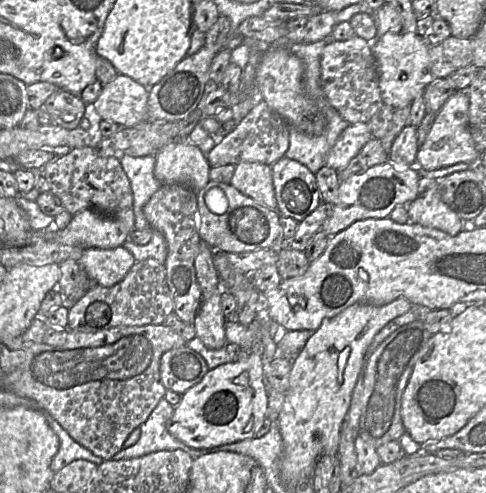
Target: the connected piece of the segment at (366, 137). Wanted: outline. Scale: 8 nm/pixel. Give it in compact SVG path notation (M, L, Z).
M367 123L349 125L340 134L329 151L326 166L336 171L343 170L372 137L370 127Z

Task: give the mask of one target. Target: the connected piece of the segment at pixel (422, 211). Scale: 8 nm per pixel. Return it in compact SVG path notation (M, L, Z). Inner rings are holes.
M420 178L418 196L407 209L411 223L435 228L451 236L465 230L465 220L443 202L436 179Z

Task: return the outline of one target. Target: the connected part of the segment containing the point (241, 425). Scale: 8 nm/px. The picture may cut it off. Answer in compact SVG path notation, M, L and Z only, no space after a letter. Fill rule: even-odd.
M249 351L249 356L244 360L231 360L209 369L197 384L181 394L179 403L166 422L167 430L185 445L196 449L213 448L255 437L267 411L263 378L263 359L253 351Z

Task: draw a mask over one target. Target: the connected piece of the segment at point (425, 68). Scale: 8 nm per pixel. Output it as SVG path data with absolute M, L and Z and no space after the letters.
M386 33L372 41L372 45L384 105L394 109L411 105L413 100L425 91L426 84L431 81L430 45L418 33Z

